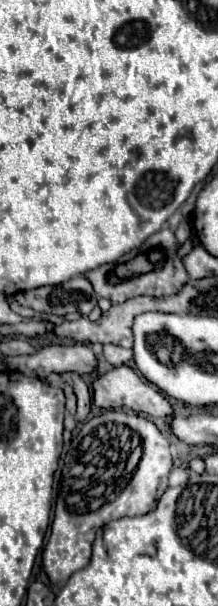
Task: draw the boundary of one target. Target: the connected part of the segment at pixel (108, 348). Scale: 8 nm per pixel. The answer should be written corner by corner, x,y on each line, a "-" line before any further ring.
112,343
104,345
104,351
102,353
104,353
104,359
110,365
114,365
114,367
124,365
126,361
132,359
132,349
124,349
124,347
118,347
118,345
112,345

